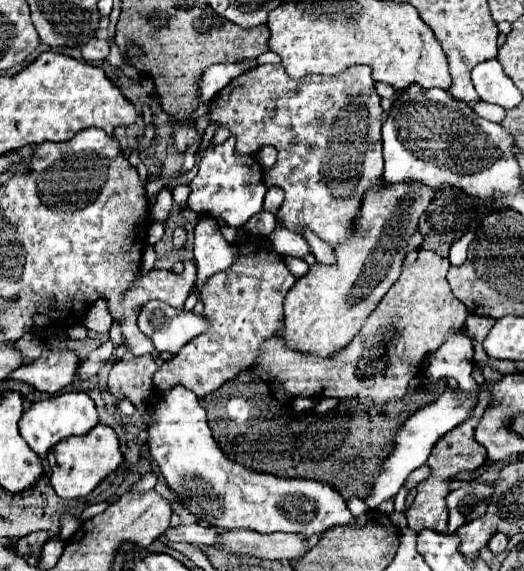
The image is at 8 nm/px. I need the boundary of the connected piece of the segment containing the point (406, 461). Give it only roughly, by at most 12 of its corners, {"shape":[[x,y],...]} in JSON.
{"shape":[[447,390],[419,408],[395,436],[393,452],[365,498],[395,496],[427,462],[443,434],[469,416],[469,394]]}

